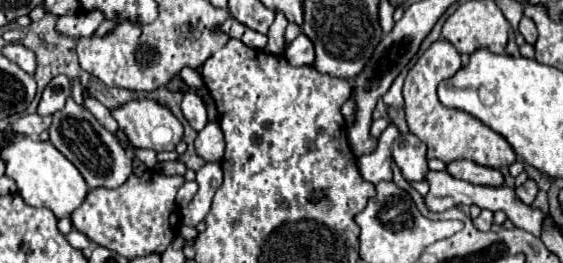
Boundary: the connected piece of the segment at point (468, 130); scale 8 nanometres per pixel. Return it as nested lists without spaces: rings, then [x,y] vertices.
[[[437,40],[419,60],[417,64],[409,70],[403,86],[403,100],[405,100],[405,118],[409,124],[409,130],[427,144],[429,158],[437,158],[443,162],[453,162],[453,160],[471,160],[479,166],[487,168],[503,168],[511,166],[517,158],[513,148],[509,148],[507,140],[493,132],[489,126],[485,126],[481,120],[475,116],[457,110],[457,108],[447,108],[441,104],[437,96],[437,86],[439,82],[455,76],[463,68],[461,54],[449,44],[447,40]]]

